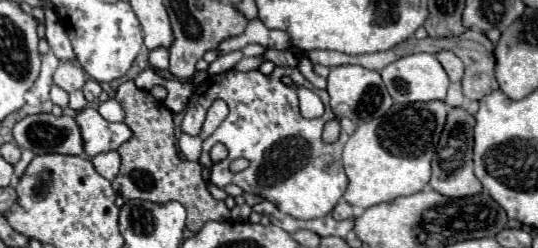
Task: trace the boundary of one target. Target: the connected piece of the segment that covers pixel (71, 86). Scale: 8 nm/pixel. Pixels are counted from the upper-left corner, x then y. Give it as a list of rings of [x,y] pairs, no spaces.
[[[61,62],[59,68],[53,74],[53,82],[59,88],[63,88],[65,92],[75,92],[75,90],[83,88],[85,74],[83,74],[83,70],[77,64],[73,64],[73,62]]]

